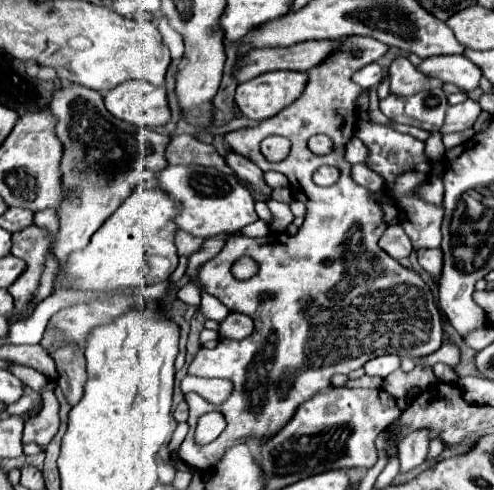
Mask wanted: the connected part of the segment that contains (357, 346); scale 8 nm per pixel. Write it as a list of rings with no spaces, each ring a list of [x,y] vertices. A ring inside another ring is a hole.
[[[369,37],[343,39],[341,47],[325,63],[317,65],[307,73],[309,83],[305,87],[305,93],[295,103],[285,107],[279,115],[261,121],[257,127],[245,127],[225,135],[225,143],[231,151],[251,159],[263,171],[281,171],[283,175],[287,175],[293,185],[291,191],[297,201],[305,203],[307,215],[295,237],[278,232],[270,232],[265,237],[245,237],[243,233],[233,235],[223,247],[223,251],[217,257],[213,257],[211,263],[205,263],[199,271],[199,281],[205,285],[205,289],[211,295],[215,295],[229,311],[239,311],[249,315],[255,321],[255,331],[241,341],[231,339],[229,345],[223,345],[221,339],[215,349],[201,349],[193,359],[193,363],[189,365],[191,375],[221,377],[233,383],[233,393],[221,405],[213,405],[197,393],[185,395],[185,401],[189,403],[189,421],[187,421],[189,433],[179,447],[179,457],[185,463],[189,463],[193,469],[207,471],[221,461],[223,453],[229,447],[249,439],[259,439],[259,443],[263,443],[263,439],[275,435],[293,417],[293,411],[303,401],[307,401],[309,397],[331,385],[329,379],[335,373],[347,375],[349,371],[363,367],[369,359],[389,353],[399,357],[407,355],[411,359],[423,357],[435,353],[443,345],[441,315],[437,311],[429,285],[421,279],[419,273],[399,265],[377,245],[381,231],[387,227],[387,223],[383,221],[381,203],[391,203],[391,197],[381,193],[381,201],[375,201],[371,197],[371,191],[365,191],[365,187],[353,183],[351,165],[343,157],[345,145],[355,131],[357,123],[355,101],[357,95],[361,93],[361,87],[357,87],[357,83],[353,83],[351,77],[357,69],[377,61],[385,51],[387,51],[385,43],[379,43]],[[269,135],[281,135],[291,141],[291,153],[281,163],[271,163],[267,159],[261,159],[259,145]],[[313,135],[327,135],[333,141],[333,149],[327,157],[309,157],[307,141]],[[321,165],[339,167],[341,177],[333,187],[319,187],[311,181],[313,173]],[[243,255],[249,255],[259,263],[259,273],[247,281],[239,281],[231,275],[231,265]],[[209,411],[223,413],[227,419],[227,427],[211,445],[195,445],[193,433],[197,427],[197,419]]]

